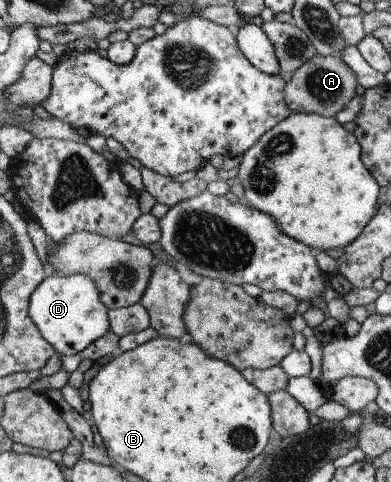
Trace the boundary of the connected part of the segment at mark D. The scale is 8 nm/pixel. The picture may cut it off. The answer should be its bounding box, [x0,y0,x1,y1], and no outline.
[28,273,110,355]

